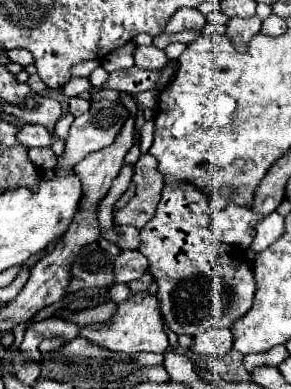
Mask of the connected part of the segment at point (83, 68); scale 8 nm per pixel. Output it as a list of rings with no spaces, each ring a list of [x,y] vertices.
[[[86,61],[86,63],[78,63],[74,69],[72,69],[72,75],[74,77],[90,77],[90,73],[100,67],[100,61]]]

